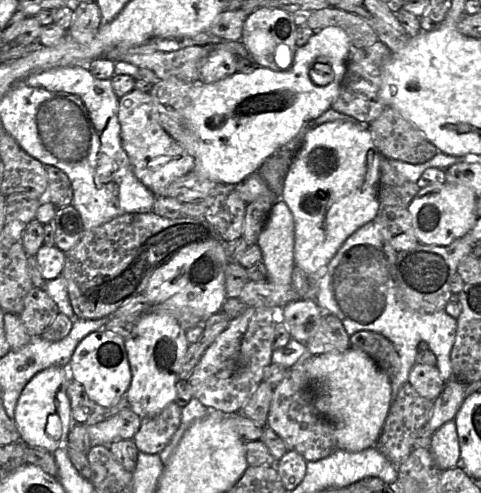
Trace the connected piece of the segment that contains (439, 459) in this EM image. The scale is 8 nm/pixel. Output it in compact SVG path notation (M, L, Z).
M453 420L441 426L432 436L430 451L440 470L460 465L460 446L456 423Z

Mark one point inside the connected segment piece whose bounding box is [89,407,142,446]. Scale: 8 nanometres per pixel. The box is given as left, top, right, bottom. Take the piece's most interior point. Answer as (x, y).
(124, 425)

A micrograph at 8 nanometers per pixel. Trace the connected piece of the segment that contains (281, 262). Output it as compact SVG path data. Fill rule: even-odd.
M282 199L270 209L257 245L268 271L268 279L280 285L292 285L294 264L294 219Z

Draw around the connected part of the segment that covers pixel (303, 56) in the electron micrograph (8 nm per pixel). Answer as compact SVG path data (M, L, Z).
M329 26L315 31L305 45L297 47L293 62L286 70L255 66L250 72L235 72L213 83L194 84L190 90L190 102L183 110L189 124L185 150L195 159L193 171L217 184L231 185L257 173L270 156L331 107L346 76L350 49L351 43L345 31Z

